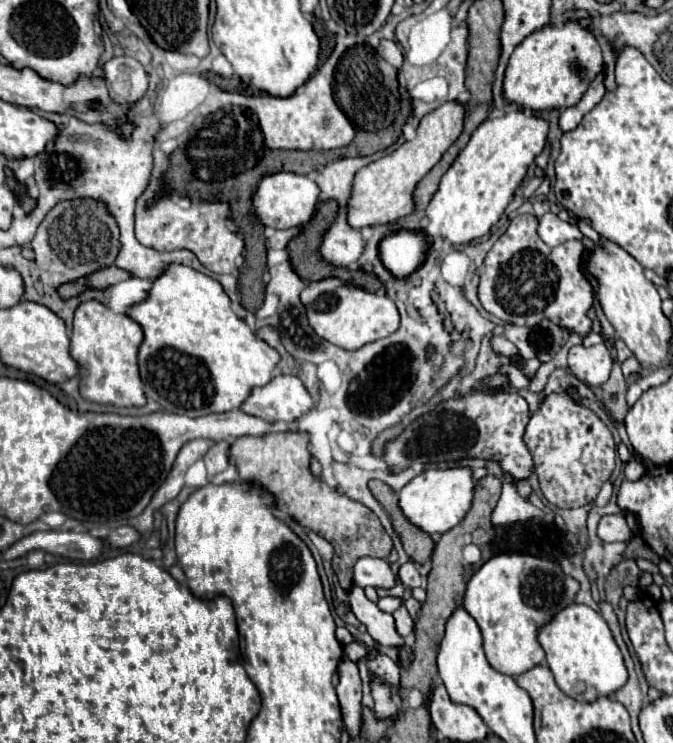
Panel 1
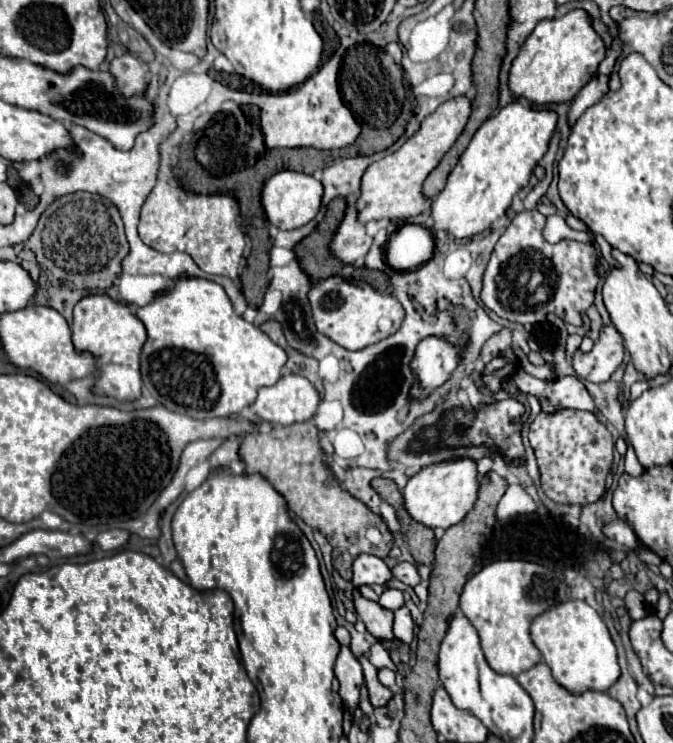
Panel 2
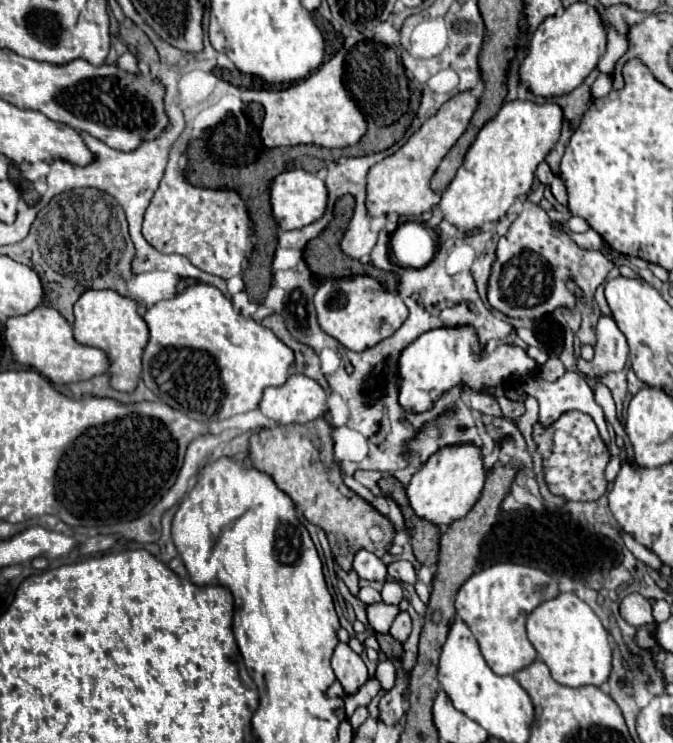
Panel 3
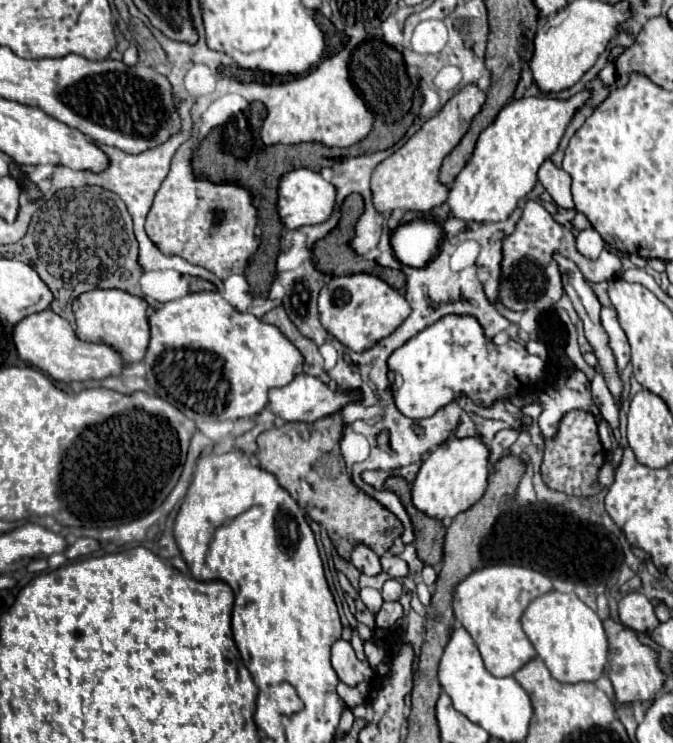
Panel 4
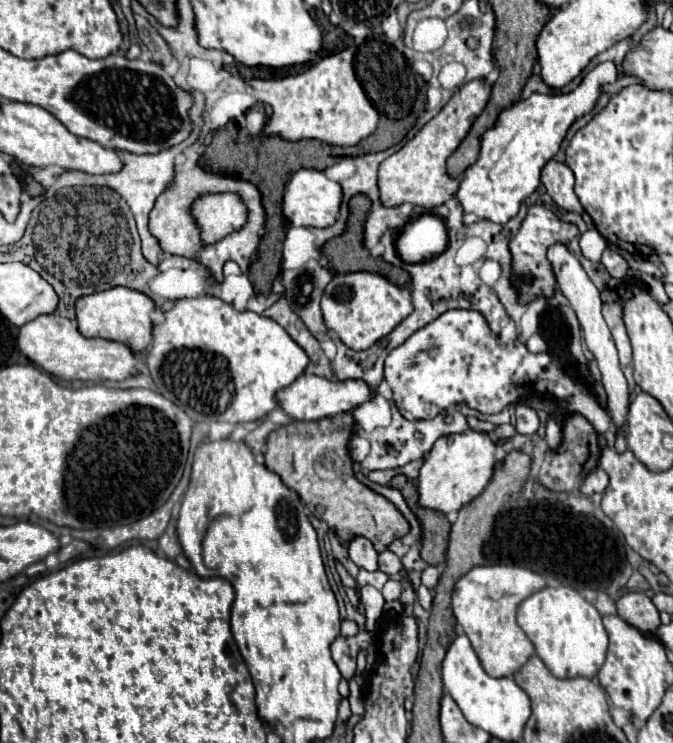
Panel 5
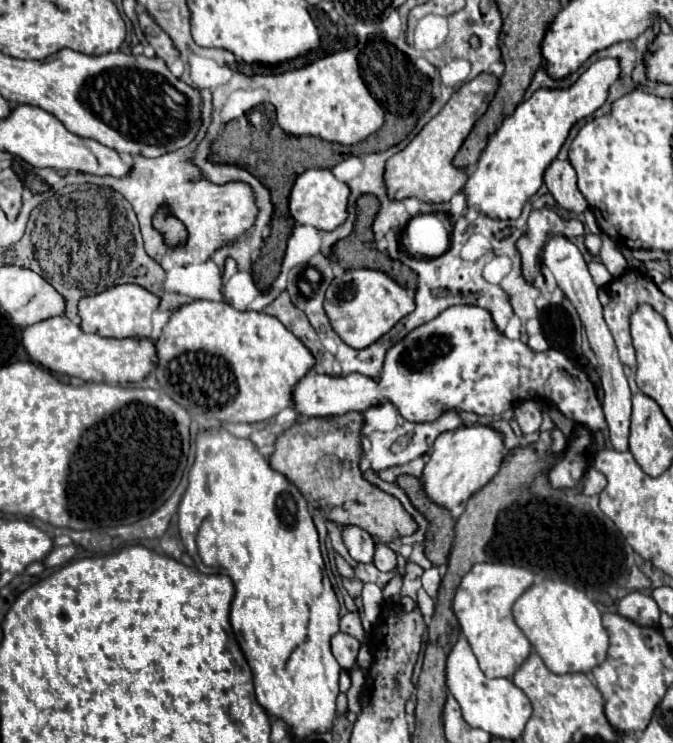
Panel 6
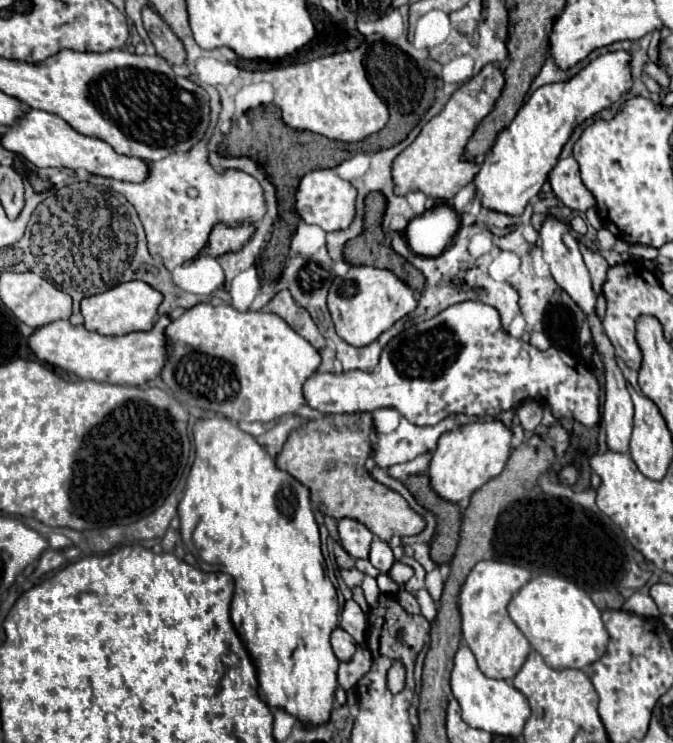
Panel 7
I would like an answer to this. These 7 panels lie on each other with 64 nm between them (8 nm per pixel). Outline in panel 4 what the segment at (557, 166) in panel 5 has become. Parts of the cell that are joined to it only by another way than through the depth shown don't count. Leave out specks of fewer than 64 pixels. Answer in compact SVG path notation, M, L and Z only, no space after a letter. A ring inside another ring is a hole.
M546 160L540 170L538 170L538 180L544 184L546 192L552 196L552 200L566 210L574 210L574 200L572 200L572 178L568 172L564 172L560 166L552 164L552 160Z

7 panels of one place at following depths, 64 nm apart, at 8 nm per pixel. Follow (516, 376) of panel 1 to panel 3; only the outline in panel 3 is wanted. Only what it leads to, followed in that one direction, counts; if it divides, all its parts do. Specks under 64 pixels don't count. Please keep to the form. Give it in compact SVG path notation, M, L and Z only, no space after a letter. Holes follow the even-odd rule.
M566 372L566 374L564 374L562 378L558 378L556 382L546 382L546 380L542 380L542 378L526 376L526 378L524 378L524 390L526 390L526 394L534 396L534 398L538 400L538 404L540 404L540 416L538 416L540 426L548 428L548 426L552 426L564 412L580 410L580 412L590 414L590 416L596 420L596 426L598 426L598 430L600 430L602 440L606 442L606 446L610 446L610 436L608 436L608 428L606 428L604 412L602 412L602 408L594 402L592 388L588 386L584 374L580 374L580 372Z

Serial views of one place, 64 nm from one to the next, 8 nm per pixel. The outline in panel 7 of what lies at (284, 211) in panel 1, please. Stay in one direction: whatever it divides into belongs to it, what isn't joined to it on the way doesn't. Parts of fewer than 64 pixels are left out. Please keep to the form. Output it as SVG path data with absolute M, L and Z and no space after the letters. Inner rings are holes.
M312 170L300 180L296 192L296 212L306 224L316 224L324 232L346 230L356 216L356 194L356 188L334 170Z

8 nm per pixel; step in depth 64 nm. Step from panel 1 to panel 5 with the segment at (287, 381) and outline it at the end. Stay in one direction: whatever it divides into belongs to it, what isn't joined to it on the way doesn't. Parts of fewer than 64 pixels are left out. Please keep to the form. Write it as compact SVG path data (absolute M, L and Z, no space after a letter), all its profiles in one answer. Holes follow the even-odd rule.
M302 374L288 388L276 394L282 410L290 414L294 420L320 420L326 416L336 416L342 412L350 412L364 402L374 398L374 390L364 384L364 380L326 380L316 374Z

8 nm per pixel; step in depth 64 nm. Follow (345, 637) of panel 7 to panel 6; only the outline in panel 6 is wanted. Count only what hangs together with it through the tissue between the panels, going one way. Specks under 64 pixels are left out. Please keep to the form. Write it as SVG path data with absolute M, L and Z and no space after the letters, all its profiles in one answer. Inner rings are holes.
M338 632L332 636L332 652L338 660L338 664L346 670L352 670L354 662L356 662L356 656L358 656L358 648L363 645L367 645L369 642L369 634L365 634L364 640L359 641L344 632Z

